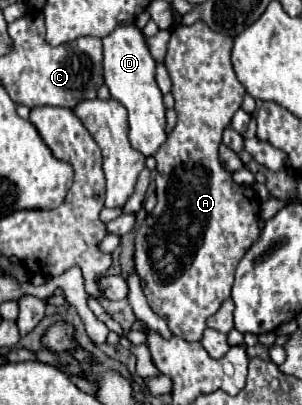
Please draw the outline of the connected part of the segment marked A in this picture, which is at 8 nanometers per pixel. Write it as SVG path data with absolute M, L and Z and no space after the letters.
M196 21L196 25L176 25L168 41L164 65L172 79L172 95L176 99L178 121L168 141L158 149L156 163L158 175L168 183L156 183L158 203L150 213L146 227L138 227L134 239L134 271L140 275L142 291L148 305L158 317L164 317L170 331L186 341L200 341L206 329L206 319L214 315L220 305L230 297L234 283L234 271L244 253L260 237L260 197L252 189L252 197L246 195L246 187L234 183L232 175L220 165L218 145L224 129L230 125L232 115L240 109L246 95L244 85L236 79L230 63L232 39L224 33L216 33Z

